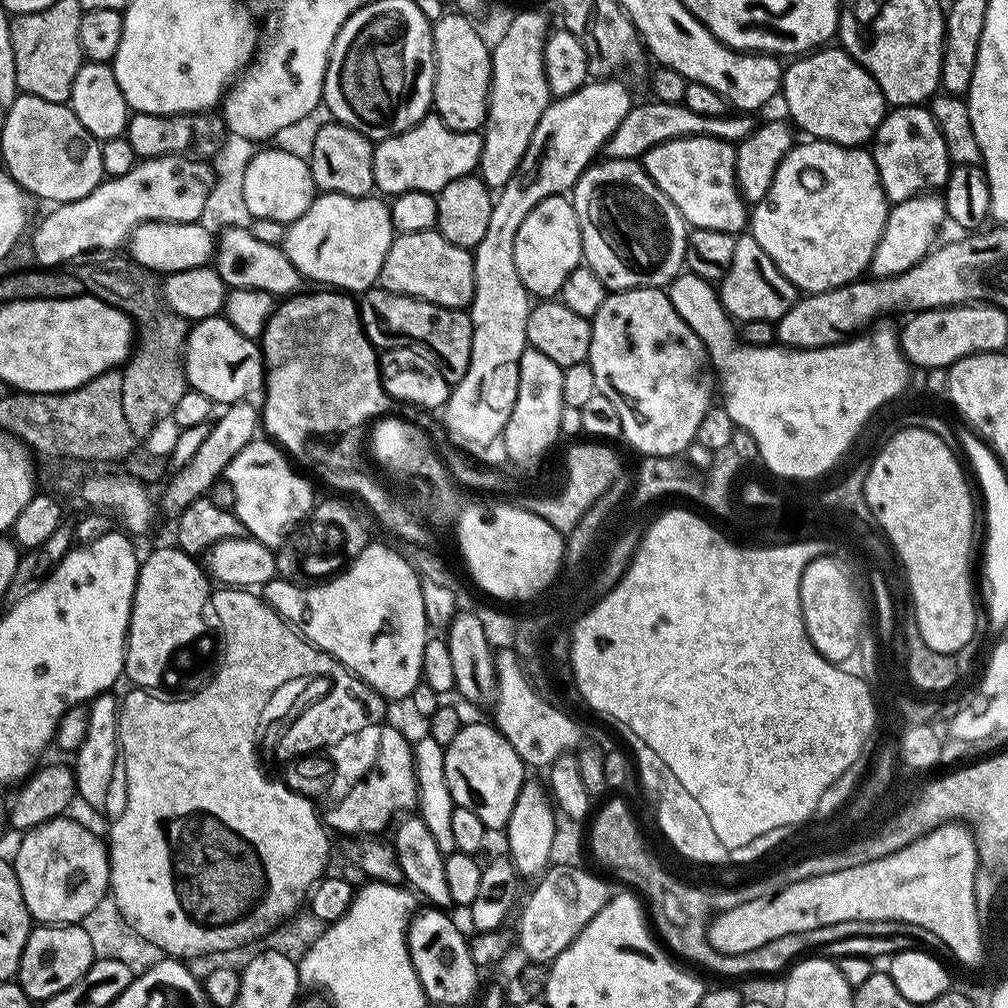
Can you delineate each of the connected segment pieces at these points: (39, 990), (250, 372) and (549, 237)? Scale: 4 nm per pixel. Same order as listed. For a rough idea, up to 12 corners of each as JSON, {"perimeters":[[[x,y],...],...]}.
{"perimeters":[[[80,924],[36,926],[18,983],[43,1002],[95,959]],[[223,315],[195,321],[184,376],[220,406],[264,382],[259,343]],[[567,195],[518,226],[514,266],[529,294],[560,294],[583,254]]]}

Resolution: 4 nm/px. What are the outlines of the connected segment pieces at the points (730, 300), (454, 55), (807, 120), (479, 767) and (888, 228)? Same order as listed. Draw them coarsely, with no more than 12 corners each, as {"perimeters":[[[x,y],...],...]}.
{"perimeters":[[[751,234],[718,284],[734,321],[780,320],[798,290]],[[467,15],[432,24],[435,115],[480,132],[492,89],[489,41]],[[826,46],[782,72],[798,130],[871,141],[888,103],[847,51]],[[491,723],[445,747],[452,803],[507,829],[526,765]],[[944,197],[892,204],[871,275],[897,276],[937,247]]]}

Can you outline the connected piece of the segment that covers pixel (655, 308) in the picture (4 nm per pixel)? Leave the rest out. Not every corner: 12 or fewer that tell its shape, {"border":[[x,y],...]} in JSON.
{"border":[[667,291],[591,317],[597,392],[644,456],[687,453],[712,400]]}

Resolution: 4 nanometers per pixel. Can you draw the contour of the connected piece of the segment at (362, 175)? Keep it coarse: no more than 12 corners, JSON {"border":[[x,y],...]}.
{"border":[[327,122],[306,159],[321,193],[367,196],[373,141]]}

